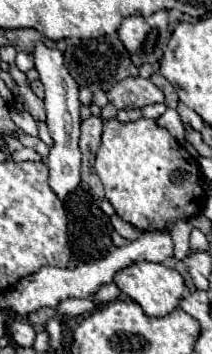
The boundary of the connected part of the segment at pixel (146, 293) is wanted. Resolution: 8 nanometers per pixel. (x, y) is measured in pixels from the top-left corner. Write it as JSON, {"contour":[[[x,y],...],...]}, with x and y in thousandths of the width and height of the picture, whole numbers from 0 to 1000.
{"contour":[[[703,737],[618,743],[608,754],[571,760],[561,771],[542,771],[533,799],[552,805],[552,816],[580,833],[599,833],[637,856],[656,856],[703,895],[769,895],[769,890],[807,884],[844,862],[844,850],[854,850],[854,839],[873,828],[863,782],[835,766],[816,766],[816,760],[797,760],[797,754],[759,749],[759,743],[703,743]]]}

